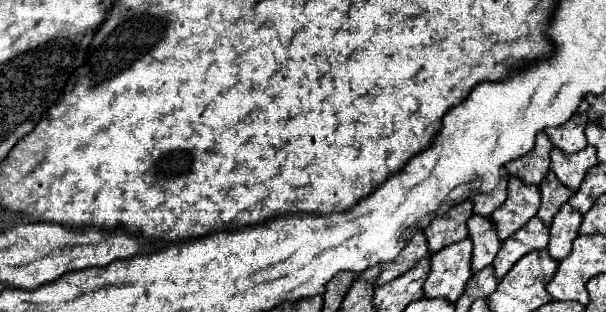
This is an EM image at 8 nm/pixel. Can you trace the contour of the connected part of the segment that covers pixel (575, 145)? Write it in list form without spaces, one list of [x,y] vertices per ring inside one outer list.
[[[587,102],[559,128],[547,128],[547,136],[555,148],[563,150],[563,154],[575,154],[587,146],[585,126],[587,126]]]

